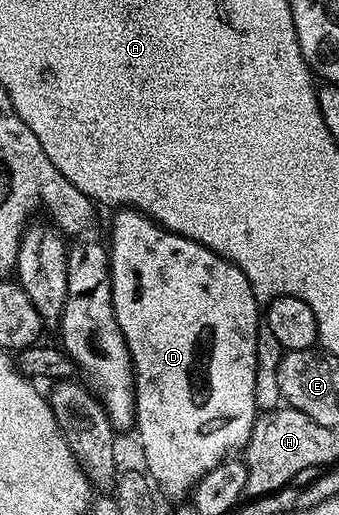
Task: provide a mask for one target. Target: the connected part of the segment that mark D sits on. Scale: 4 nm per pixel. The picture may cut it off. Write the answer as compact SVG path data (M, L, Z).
M119 209L114 212L115 220L111 223L111 243L109 242L109 266L111 268L111 304L115 310L115 320L121 329L121 333L125 337L125 345L129 349L129 357L131 358L131 369L135 372L135 422L134 426L139 427L139 443L143 446L143 459L147 462L145 471L148 476L157 484L158 490L164 491L167 495L172 495L173 498L179 499L182 495L190 496L194 492L195 485L200 483L206 477L207 472L215 468L224 459L228 458L232 453L238 449L246 448L247 442L251 439L251 430L257 418L257 408L255 405L255 368L259 366L257 361L257 337L259 336L259 328L261 326L261 303L255 298L253 289L249 285L249 281L245 277L245 273L241 273L241 269L237 265L230 263L228 259L223 259L213 249L209 249L205 245L201 245L197 241L193 241L183 234L178 235L172 231L167 231L160 227L158 223L143 215L140 211L134 209Z

